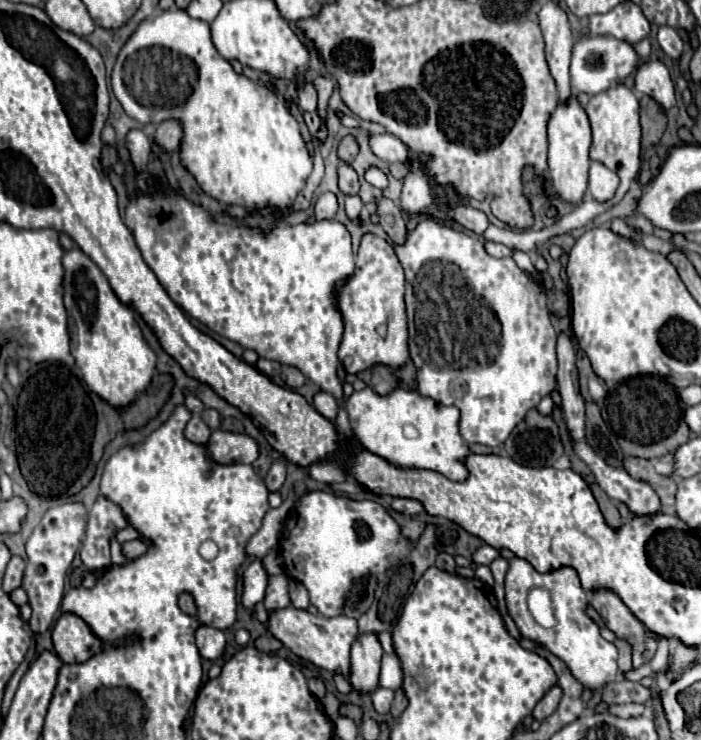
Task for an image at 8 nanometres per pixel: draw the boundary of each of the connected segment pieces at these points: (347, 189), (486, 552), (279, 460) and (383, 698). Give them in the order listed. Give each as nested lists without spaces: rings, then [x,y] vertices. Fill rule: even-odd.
[[[340,163],[340,167],[338,167],[338,181],[340,181],[340,191],[344,195],[358,195],[358,189],[360,189],[358,175],[348,163]]]
[[[482,545],[480,549],[476,549],[476,553],[472,555],[472,561],[478,563],[478,565],[490,565],[496,557],[498,557],[498,549],[490,547],[490,545]]]
[[[278,455],[264,481],[266,481],[270,491],[280,491],[280,487],[284,483],[284,477],[286,477],[286,459],[284,459],[284,455]]]
[[[378,687],[378,689],[372,693],[372,703],[374,703],[374,707],[376,707],[378,713],[388,713],[392,701],[394,701],[394,689]]]

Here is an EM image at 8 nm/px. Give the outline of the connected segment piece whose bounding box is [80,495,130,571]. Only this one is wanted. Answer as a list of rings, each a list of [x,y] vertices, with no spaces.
[[[100,495],[88,513],[88,527],[80,551],[82,563],[90,571],[110,567],[110,537],[128,525],[130,523],[122,509]]]

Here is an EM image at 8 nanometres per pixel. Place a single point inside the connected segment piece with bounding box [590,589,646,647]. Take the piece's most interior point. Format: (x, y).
(616, 616)

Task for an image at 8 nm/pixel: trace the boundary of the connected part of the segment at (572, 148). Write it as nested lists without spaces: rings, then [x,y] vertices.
[[[572,97],[566,105],[560,103],[552,119],[548,121],[548,175],[552,179],[554,191],[566,203],[572,203],[572,205],[582,203],[582,197],[586,193],[586,183],[588,183],[590,143],[592,143],[590,123],[584,109],[576,101],[576,97]]]

